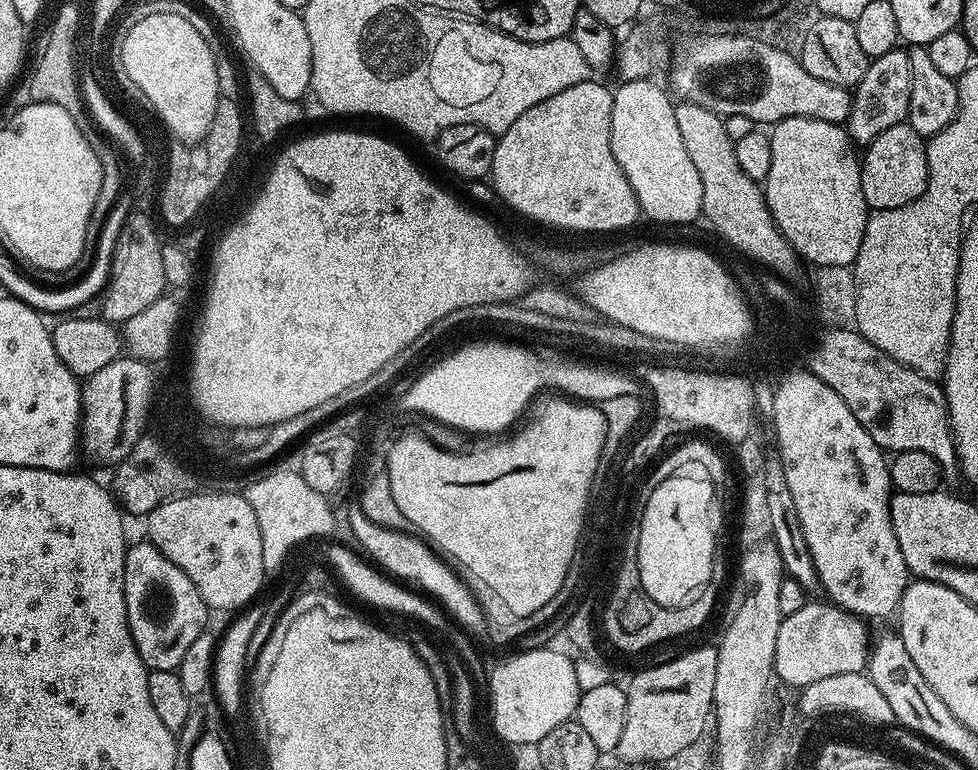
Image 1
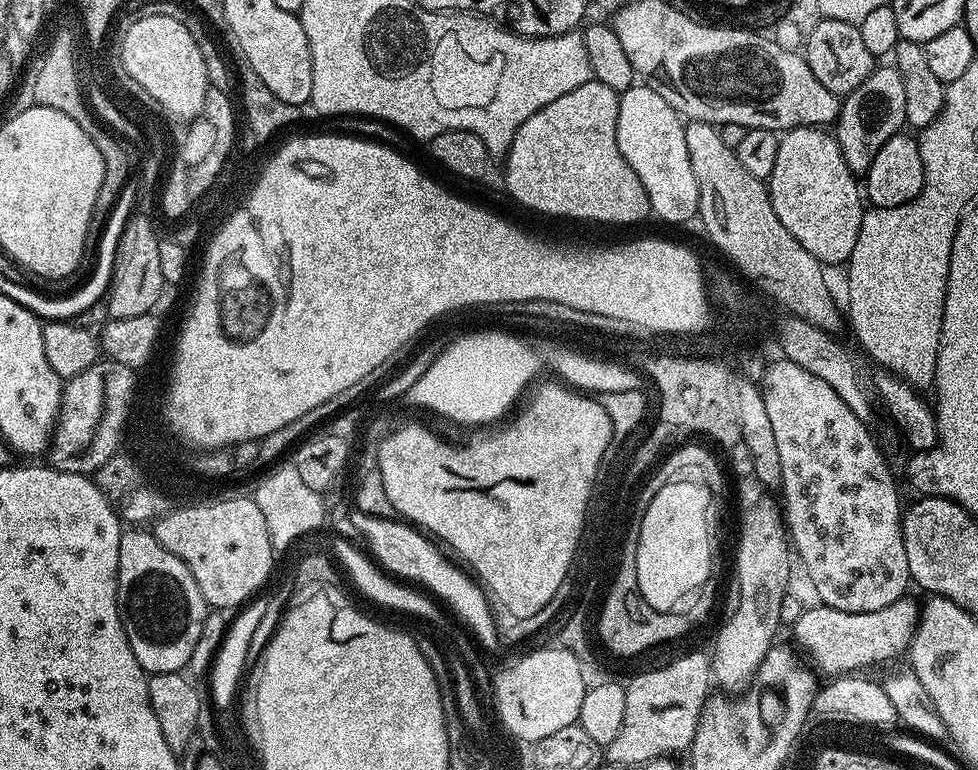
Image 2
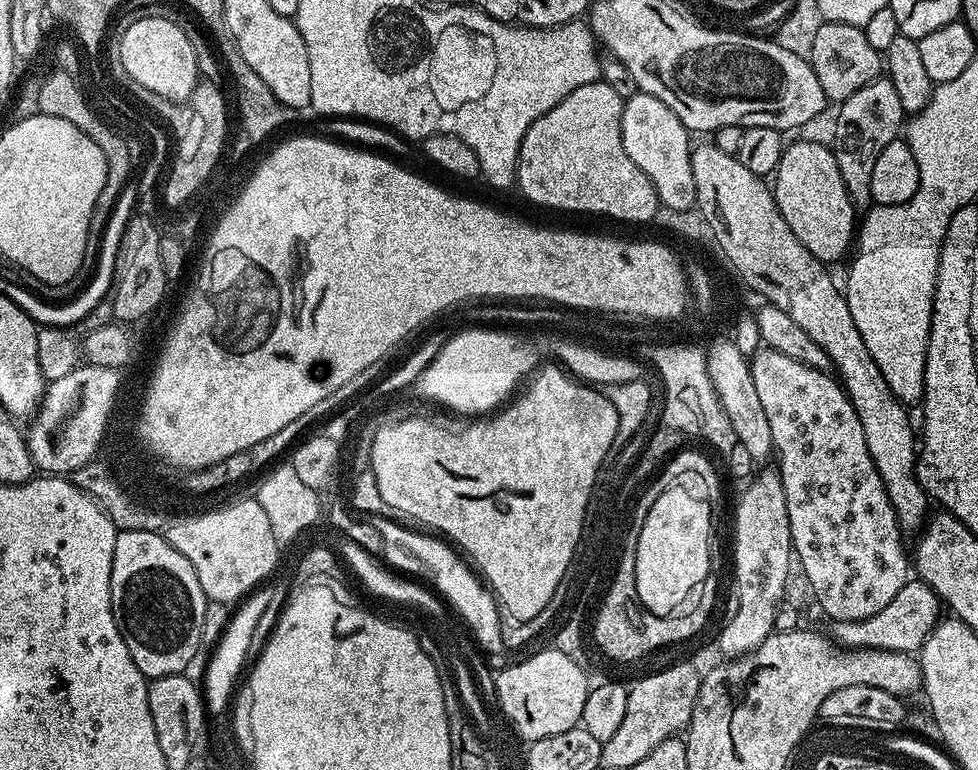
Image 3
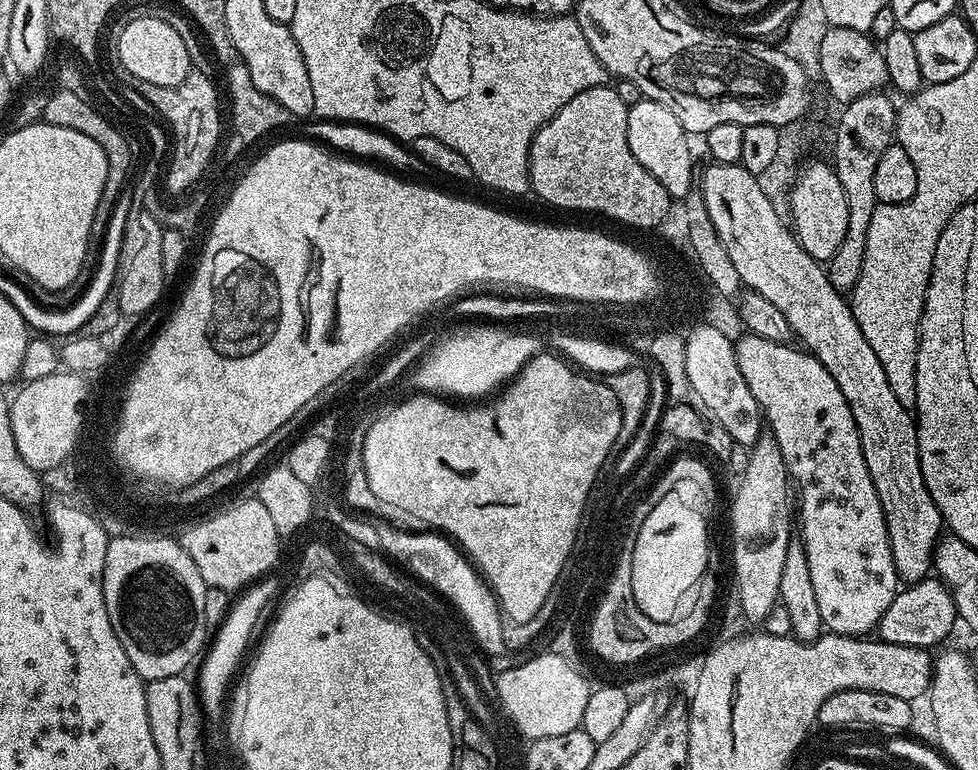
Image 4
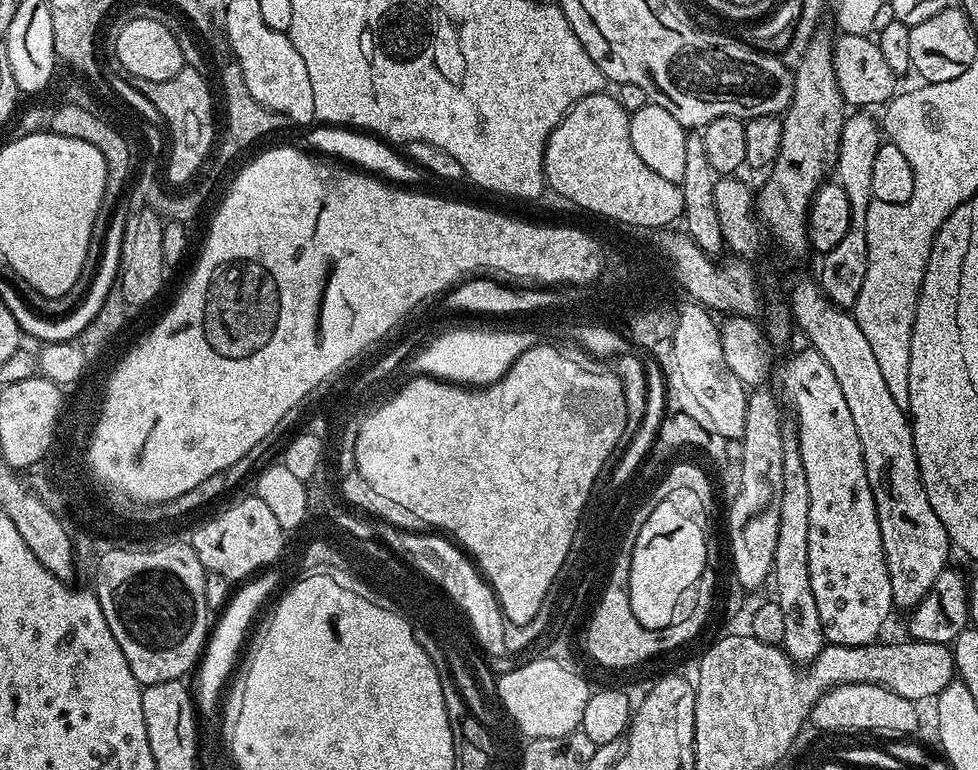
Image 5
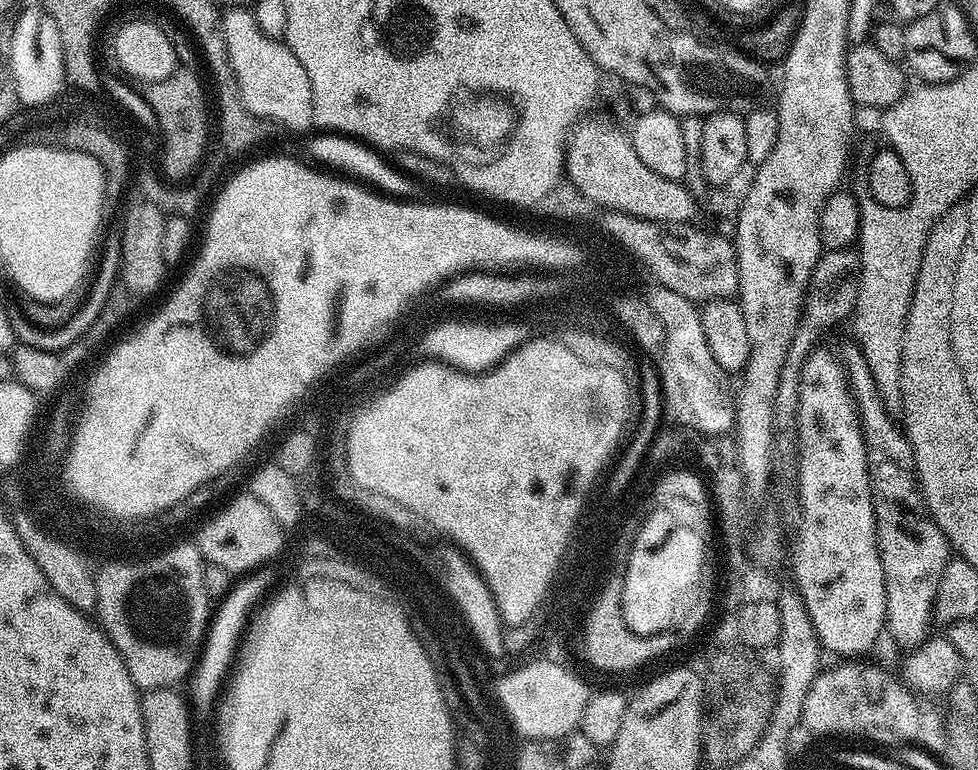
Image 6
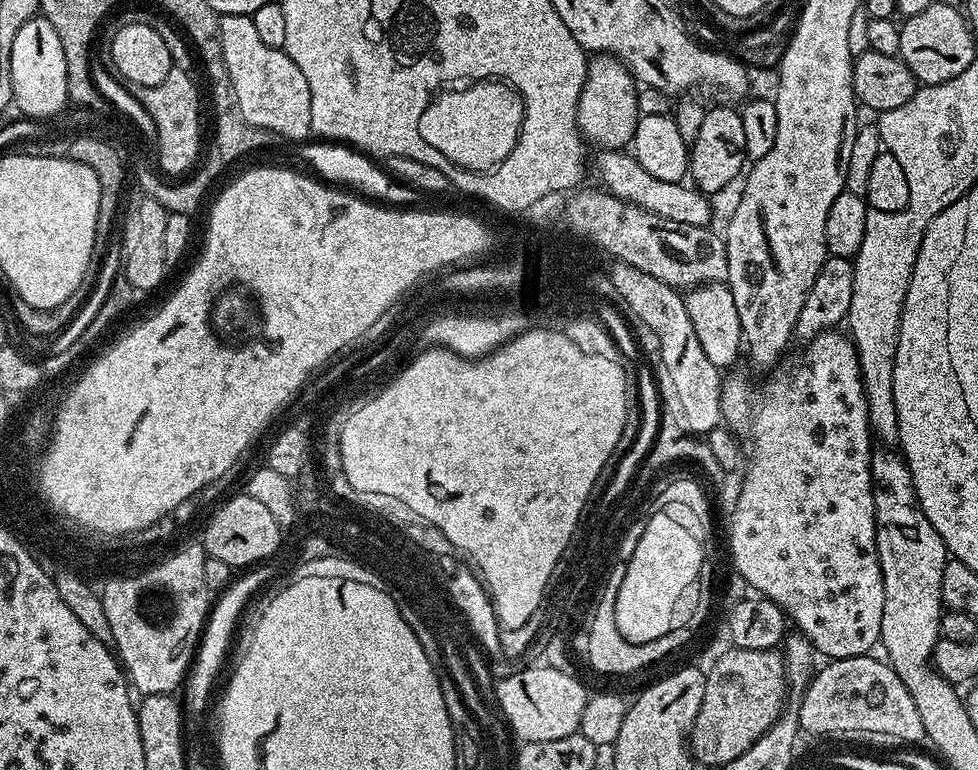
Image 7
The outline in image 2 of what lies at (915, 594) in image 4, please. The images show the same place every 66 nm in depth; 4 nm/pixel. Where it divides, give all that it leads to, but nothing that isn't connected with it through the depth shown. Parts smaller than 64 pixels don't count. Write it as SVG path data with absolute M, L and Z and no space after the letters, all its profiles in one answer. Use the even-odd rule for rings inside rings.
M908 594L898 598L896 602L882 610L869 612L847 612L837 608L815 607L805 607L803 614L796 619L796 623L791 625L790 632L796 635L795 647L801 653L804 651L812 659L811 665L817 673L825 672L825 677L828 678L835 678L841 674L856 674L864 670L867 664L878 660L888 660L891 656L898 655L899 652L900 655L907 653L908 645L912 642L912 635L916 633L916 623L920 620L921 609L921 605L915 604L911 600L911 595Z

